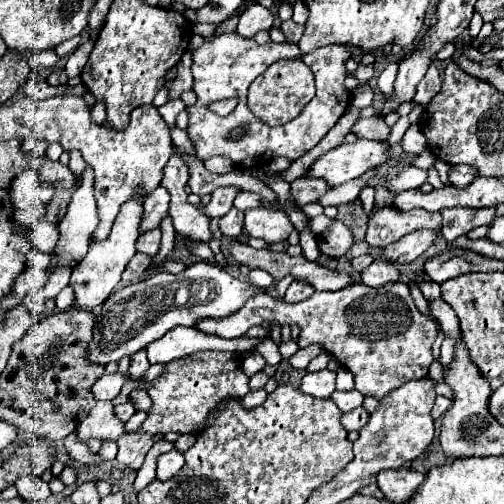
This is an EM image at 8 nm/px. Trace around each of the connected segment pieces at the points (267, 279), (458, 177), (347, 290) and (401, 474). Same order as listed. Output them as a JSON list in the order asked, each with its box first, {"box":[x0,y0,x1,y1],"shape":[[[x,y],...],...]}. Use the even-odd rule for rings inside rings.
[{"box":[248,269,272,287],"shape":[[[252,269],[252,271],[248,273],[248,279],[250,279],[250,283],[256,285],[256,287],[270,287],[270,285],[272,285],[272,277],[270,277],[266,271],[262,271],[262,269]]]},{"box":[450,165,478,189],"shape":[[[456,165],[450,171],[450,183],[464,189],[468,185],[472,185],[472,181],[478,179],[478,171],[472,165]]]},{"box":[196,281,438,399],"shape":[[[402,281],[386,283],[378,289],[352,283],[340,291],[316,291],[304,303],[294,305],[270,295],[254,295],[236,315],[204,319],[198,321],[196,327],[208,335],[234,339],[242,337],[254,325],[274,321],[280,325],[296,323],[300,327],[300,347],[318,343],[332,353],[342,367],[354,373],[356,391],[364,397],[382,399],[396,387],[426,377],[434,361],[432,343],[438,335],[438,321],[428,319],[428,315],[422,315],[416,307],[408,307],[408,287]]]},{"box":[376,469,424,503],"shape":[[[386,469],[376,475],[376,483],[384,497],[392,503],[408,503],[424,481],[424,473],[406,469]]]}]

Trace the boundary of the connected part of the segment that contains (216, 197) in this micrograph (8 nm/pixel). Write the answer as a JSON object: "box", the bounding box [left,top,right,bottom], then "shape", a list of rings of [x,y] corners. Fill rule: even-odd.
{"box":[202,187,240,217],"shape":[[[218,187],[212,191],[212,201],[202,209],[208,217],[222,217],[230,207],[236,195],[240,193],[238,187]]]}

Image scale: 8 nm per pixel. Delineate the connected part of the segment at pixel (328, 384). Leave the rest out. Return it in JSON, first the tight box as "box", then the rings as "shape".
{"box":[300,369,336,399],"shape":[[[322,369],[322,371],[314,371],[314,373],[306,373],[300,381],[300,391],[304,395],[312,395],[312,397],[322,397],[328,399],[334,391],[334,381],[336,381],[336,373]]]}

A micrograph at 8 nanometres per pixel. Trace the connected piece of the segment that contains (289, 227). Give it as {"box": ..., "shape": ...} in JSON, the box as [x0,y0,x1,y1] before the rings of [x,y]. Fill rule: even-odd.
{"box":[244,205,294,243],"shape":[[[264,205],[246,211],[244,227],[252,237],[260,237],[266,243],[286,241],[288,235],[294,231],[294,225],[284,211]]]}

